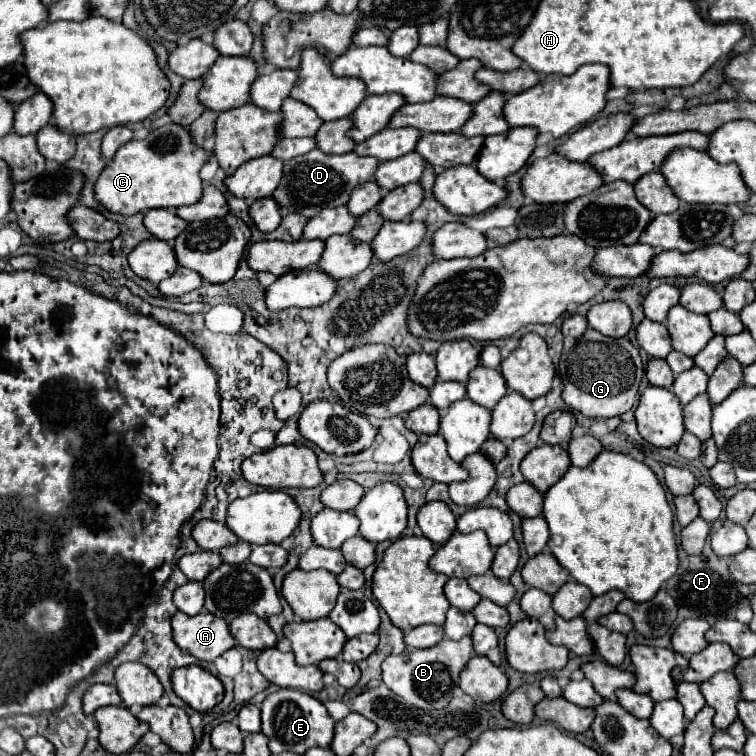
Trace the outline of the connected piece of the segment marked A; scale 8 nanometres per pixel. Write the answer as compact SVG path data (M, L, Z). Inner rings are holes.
M177 612L171 618L171 628L175 644L203 662L213 662L225 650L235 646L227 622L209 612L199 612L197 616Z

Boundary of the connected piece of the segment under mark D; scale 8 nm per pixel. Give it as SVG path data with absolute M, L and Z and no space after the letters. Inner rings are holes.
M317 148L317 150L311 150L309 154L303 154L299 158L285 162L283 180L273 192L273 198L281 204L281 210L285 214L299 210L307 218L313 218L315 214L321 214L325 208L343 206L355 186L375 178L377 168L379 168L377 158L359 156L353 152L335 156L335 154L325 154Z

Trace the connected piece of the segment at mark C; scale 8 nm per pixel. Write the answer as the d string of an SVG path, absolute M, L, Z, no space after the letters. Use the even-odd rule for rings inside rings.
M169 124L151 130L145 140L131 140L117 150L113 162L101 172L95 184L95 196L107 210L123 216L143 214L153 208L175 210L179 206L189 206L203 196L199 172L209 156L213 156L209 150L195 146L185 126Z

